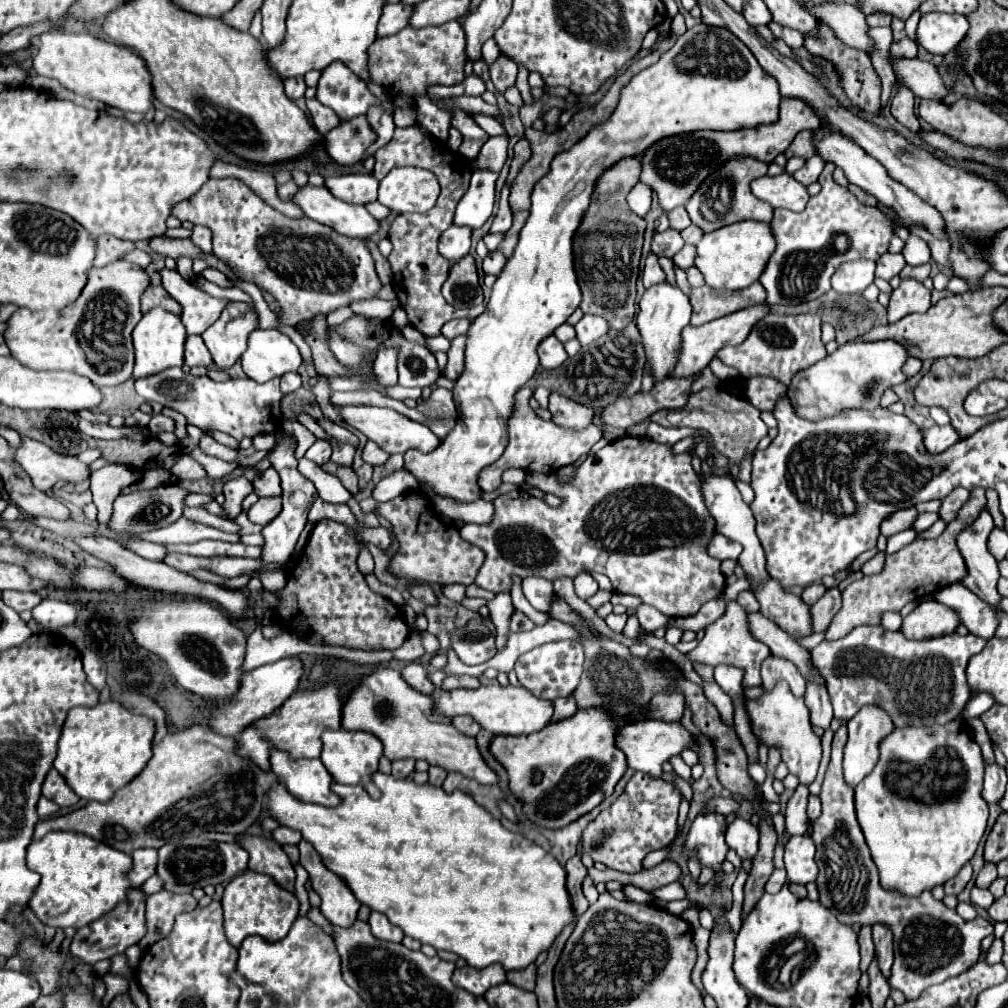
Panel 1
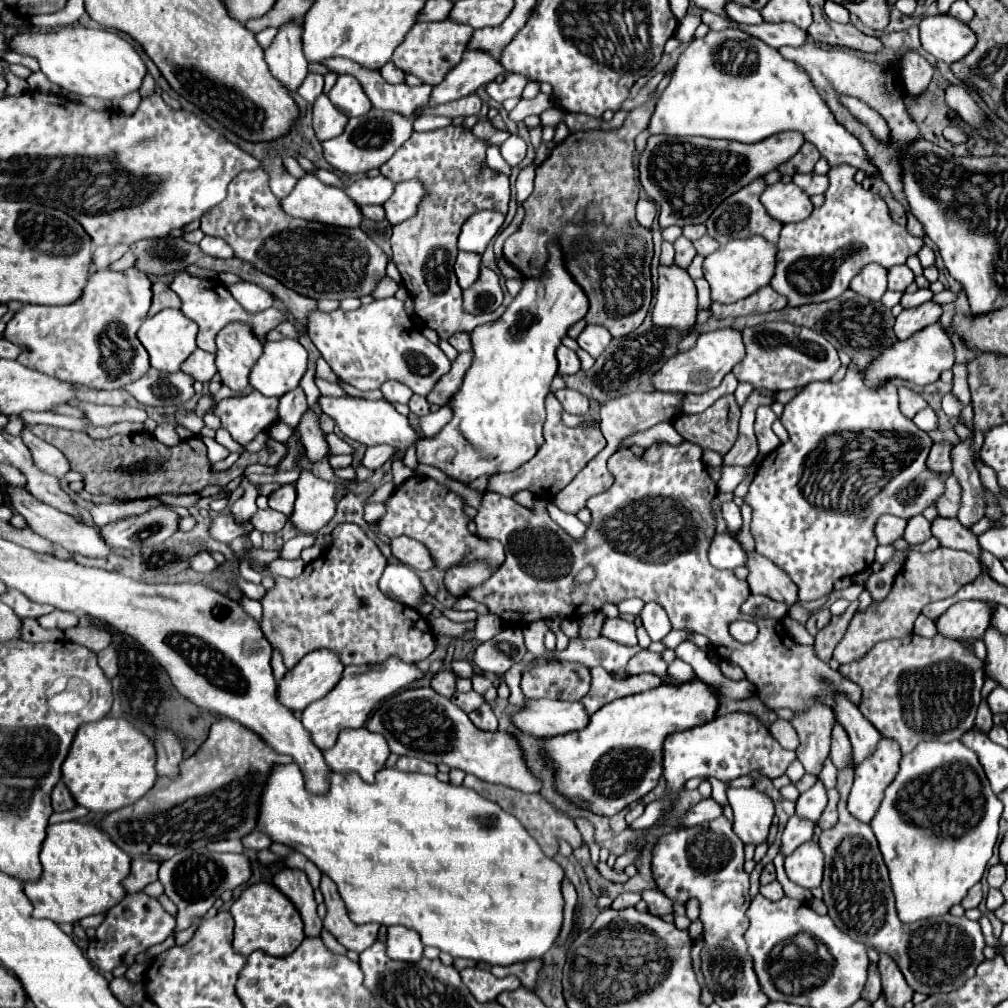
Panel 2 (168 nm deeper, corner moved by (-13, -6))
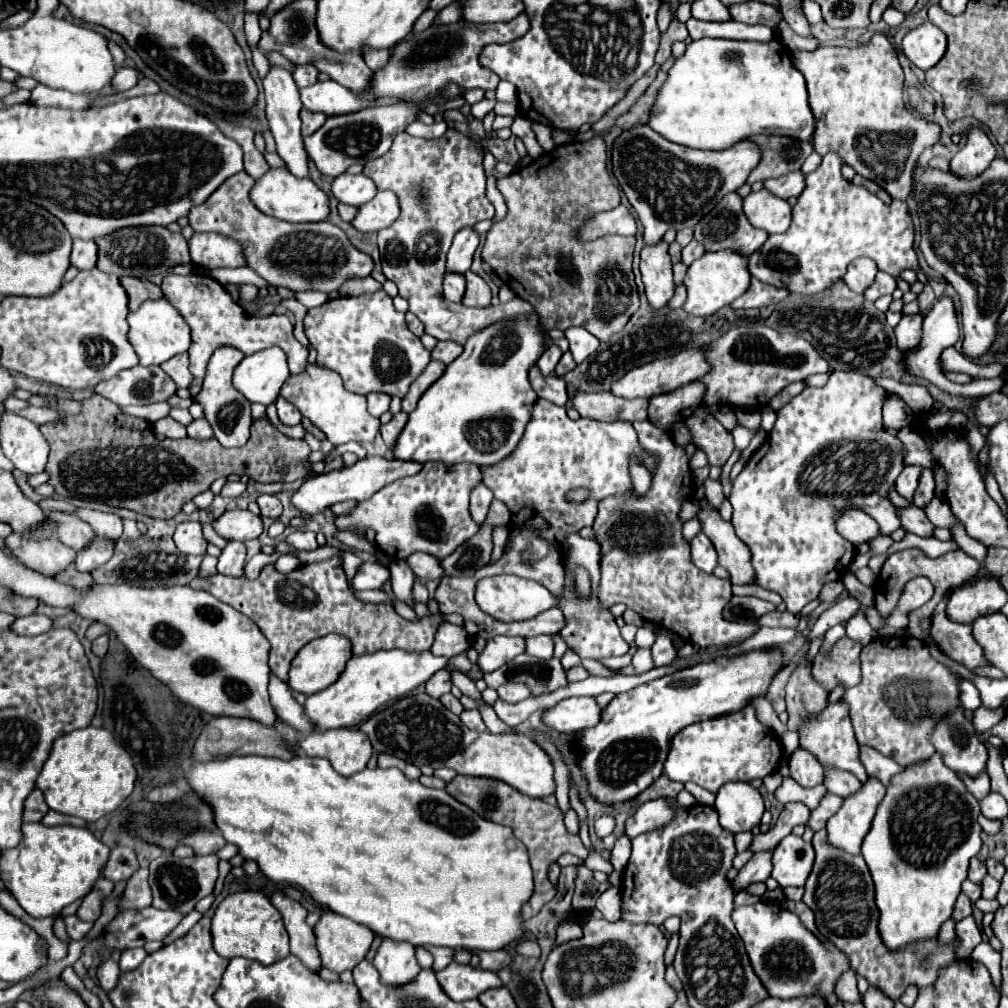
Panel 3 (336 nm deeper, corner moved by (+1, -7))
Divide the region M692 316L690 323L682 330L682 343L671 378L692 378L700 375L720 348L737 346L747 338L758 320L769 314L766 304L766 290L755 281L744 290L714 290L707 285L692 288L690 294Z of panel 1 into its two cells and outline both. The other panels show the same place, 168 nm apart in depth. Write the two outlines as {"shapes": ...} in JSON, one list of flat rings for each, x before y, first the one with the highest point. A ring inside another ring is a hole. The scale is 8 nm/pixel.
{"shapes":[[[758,281,739,291,714,290,707,285,692,288,690,324,702,326,732,312,763,303,766,303,766,290]],[[766,303,757,304,750,306,750,308,727,314,727,316,712,320,712,322,707,322,702,326,693,326,689,323,682,330,682,343,679,356,675,367,673,367,673,371,670,372,670,377,692,378,700,375,701,371,711,363,711,359,715,357,720,348,742,344,749,332,751,332,751,328,754,328,755,323,769,314,769,309]]]}

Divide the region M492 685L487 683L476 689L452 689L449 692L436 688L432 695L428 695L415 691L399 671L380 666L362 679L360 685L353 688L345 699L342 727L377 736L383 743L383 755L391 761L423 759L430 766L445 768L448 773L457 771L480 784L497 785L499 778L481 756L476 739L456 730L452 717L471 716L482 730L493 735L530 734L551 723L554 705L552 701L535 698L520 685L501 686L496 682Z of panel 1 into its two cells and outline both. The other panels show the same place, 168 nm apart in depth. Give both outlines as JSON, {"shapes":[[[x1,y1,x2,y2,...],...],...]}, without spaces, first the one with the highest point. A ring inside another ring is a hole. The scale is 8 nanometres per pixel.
{"shapes":[[[386,666,377,669,362,679,360,685,351,690,345,699,342,709,342,727,350,731,365,731,374,734,383,743,383,755,391,761,411,758,415,761,423,759,430,766,441,766,448,770,460,772,460,775,468,779,477,780,483,785,497,785,499,778,493,768,487,766,487,762,481,756,474,737,466,736,455,729,452,717,444,716,435,711,435,699,432,695,415,691,397,670]],[[493,682,492,685,487,683,476,689,452,689,449,692,436,688,432,694,435,699,435,711,448,717,471,716,476,723,480,724,482,730,493,735,530,734,551,723,554,715,552,701,535,698,531,692,520,685,501,686,496,682]]]}

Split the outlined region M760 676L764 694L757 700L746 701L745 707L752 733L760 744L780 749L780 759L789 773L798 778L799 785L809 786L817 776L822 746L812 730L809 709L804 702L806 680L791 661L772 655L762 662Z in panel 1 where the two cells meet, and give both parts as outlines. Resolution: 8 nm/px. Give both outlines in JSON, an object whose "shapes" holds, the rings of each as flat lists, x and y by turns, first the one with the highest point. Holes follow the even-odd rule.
{"shapes":[[[769,655,762,662,760,676,762,679,763,691,771,691,779,682,788,684,791,693,795,697,805,697,806,680,799,673,796,666,789,660]],[[779,682,771,691,757,700,746,701,746,714,751,721,752,733,760,744,780,749,780,759,787,766,789,773,798,778,799,785,809,786,817,776,821,761,821,740,812,730,809,709,804,697,795,697,788,684]]]}

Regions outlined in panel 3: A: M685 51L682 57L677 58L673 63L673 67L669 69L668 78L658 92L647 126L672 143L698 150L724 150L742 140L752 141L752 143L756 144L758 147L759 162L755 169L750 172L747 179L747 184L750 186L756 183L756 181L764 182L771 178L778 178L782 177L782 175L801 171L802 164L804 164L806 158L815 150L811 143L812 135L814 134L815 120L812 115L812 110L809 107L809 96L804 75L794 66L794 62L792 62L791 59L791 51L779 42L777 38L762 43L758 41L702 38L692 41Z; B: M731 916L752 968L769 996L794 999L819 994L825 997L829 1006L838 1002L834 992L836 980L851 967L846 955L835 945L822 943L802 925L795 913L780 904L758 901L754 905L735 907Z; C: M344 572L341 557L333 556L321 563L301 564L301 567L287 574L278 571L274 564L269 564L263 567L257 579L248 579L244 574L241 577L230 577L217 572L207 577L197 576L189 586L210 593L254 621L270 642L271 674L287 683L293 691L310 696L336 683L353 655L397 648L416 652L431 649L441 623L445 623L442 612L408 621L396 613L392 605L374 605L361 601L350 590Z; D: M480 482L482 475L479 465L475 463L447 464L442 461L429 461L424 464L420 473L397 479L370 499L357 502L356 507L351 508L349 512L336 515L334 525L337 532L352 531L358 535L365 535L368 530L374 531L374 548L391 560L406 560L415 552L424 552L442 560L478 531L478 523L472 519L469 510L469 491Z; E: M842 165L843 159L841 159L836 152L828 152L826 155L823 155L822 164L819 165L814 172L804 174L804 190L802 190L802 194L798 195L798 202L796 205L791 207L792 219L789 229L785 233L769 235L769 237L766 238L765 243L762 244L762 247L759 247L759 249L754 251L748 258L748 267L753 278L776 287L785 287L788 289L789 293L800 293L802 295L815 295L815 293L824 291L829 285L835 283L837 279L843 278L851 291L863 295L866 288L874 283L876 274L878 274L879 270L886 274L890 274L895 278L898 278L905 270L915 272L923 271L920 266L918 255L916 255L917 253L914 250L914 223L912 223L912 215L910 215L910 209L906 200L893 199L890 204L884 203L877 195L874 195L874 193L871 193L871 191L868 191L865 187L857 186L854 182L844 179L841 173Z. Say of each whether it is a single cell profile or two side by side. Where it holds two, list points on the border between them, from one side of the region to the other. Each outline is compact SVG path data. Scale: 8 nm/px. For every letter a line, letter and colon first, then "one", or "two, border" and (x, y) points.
A: two, border (747, 139), (751, 135), (764, 133), (793, 136), (801, 140), (810, 141)
B: one
C: two, border (353, 654), (350, 641), (343, 634), (331, 632), (316, 637), (293, 657), (287, 682)
D: one
E: two, border (878, 270), (875, 263), (868, 256), (864, 255), (854, 258), (847, 265), (843, 277)

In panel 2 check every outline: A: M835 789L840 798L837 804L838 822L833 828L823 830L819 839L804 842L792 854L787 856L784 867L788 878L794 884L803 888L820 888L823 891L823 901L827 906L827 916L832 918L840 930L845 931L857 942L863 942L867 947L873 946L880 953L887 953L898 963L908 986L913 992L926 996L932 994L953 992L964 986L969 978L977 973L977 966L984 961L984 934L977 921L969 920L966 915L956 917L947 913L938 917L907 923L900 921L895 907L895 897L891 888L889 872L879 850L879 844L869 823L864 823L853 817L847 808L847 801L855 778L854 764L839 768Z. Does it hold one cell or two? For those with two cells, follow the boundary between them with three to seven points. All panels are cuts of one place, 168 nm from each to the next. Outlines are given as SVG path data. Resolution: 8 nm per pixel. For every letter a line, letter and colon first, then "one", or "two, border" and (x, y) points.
A: two, border (817, 839), (819, 848), (824, 856), (820, 886)

